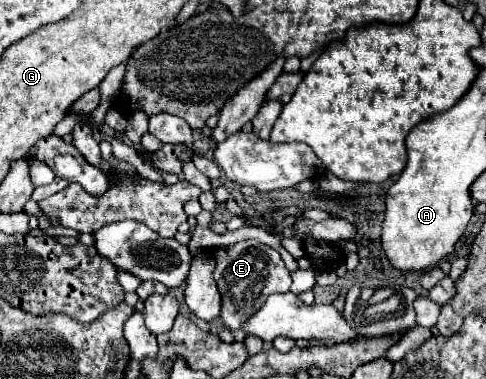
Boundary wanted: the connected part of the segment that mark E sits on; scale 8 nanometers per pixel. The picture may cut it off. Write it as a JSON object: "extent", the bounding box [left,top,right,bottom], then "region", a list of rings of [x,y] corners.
{"extent":[213,240,291,330],"region":[[[243,240],[231,246],[221,246],[213,250],[217,258],[217,268],[213,272],[215,282],[221,292],[221,322],[237,330],[241,324],[251,318],[273,292],[289,292],[291,278],[285,268],[285,262],[277,250],[257,240]]]}

